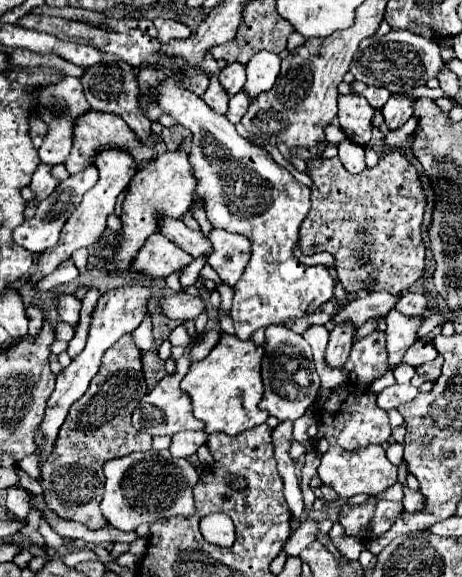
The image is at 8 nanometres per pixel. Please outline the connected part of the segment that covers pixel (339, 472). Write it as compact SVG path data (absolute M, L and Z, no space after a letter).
M331 446L321 458L317 474L323 484L331 486L339 494L339 498L345 498L345 500L355 494L379 496L397 482L397 466L387 460L385 450L381 446L367 446L355 452L343 452L339 450L339 446Z

